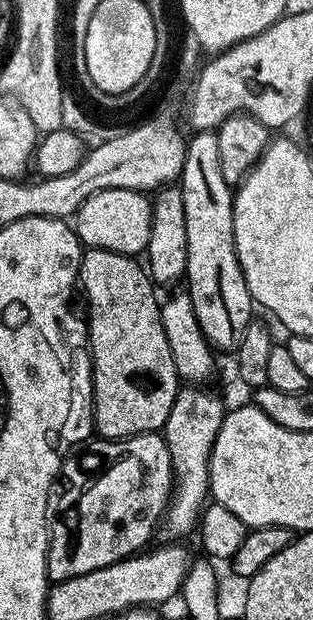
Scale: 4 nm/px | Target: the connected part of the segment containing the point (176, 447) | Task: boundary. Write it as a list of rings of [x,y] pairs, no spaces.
[[[206,388],[179,389],[164,427],[173,473],[176,475],[176,489],[168,510],[168,522],[170,518],[170,526],[174,530],[193,520],[194,513],[202,506],[202,501],[207,501],[210,488],[210,453],[222,427],[224,409],[222,410],[222,402],[216,395],[202,389]]]

